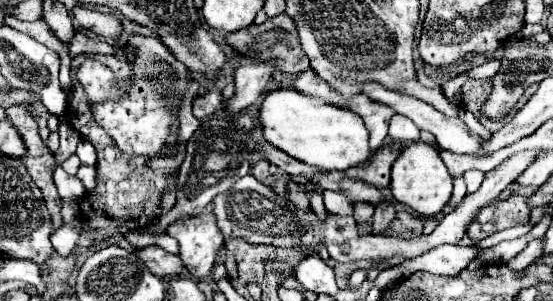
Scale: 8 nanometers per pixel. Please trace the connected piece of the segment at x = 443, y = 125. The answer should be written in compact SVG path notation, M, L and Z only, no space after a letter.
M370 82L370 84L364 84L362 88L364 94L368 94L370 98L378 100L378 102L384 102L386 106L394 108L398 114L404 114L408 116L420 130L428 130L434 134L438 146L442 150L450 150L450 152L456 152L456 154L482 154L482 138L478 134L474 134L472 130L468 130L468 126L456 116L456 118L448 118L444 116L442 112L438 112L436 108L432 108L430 104L418 100L418 98L412 98L412 96L406 96L406 94L400 94L400 92L392 92L392 90L386 90L384 86L376 84L376 82Z

